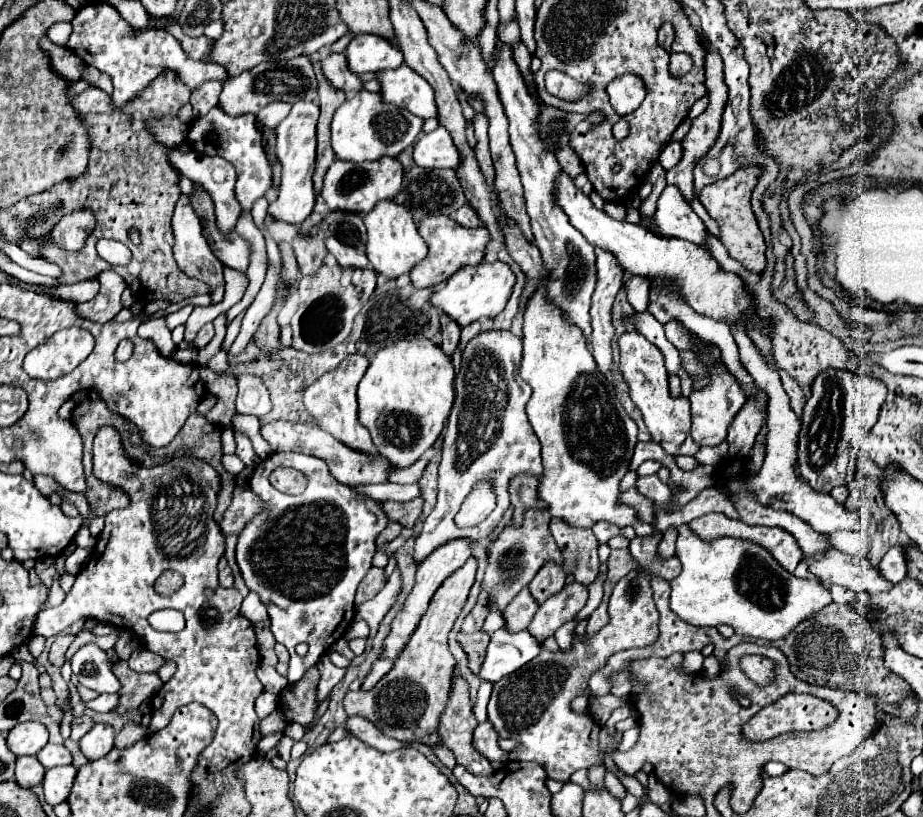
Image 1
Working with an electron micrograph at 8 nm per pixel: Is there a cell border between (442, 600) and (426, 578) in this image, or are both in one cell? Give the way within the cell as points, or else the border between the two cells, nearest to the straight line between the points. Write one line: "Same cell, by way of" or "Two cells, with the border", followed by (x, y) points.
Two cells, with the border (408, 643), (410, 636), (418, 628), (421, 617), (427, 612), (435, 591), (437, 591), (449, 575), (452, 575), (459, 567), (462, 567), (472, 556)

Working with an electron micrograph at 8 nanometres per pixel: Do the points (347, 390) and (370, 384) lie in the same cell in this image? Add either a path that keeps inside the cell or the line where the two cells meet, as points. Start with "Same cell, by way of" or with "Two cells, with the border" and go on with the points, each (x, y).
Two cells, with the border (370, 358), (367, 372), (363, 379), (361, 379), (357, 389), (357, 401), (359, 421), (363, 424), (363, 427), (369, 430), (377, 452)

